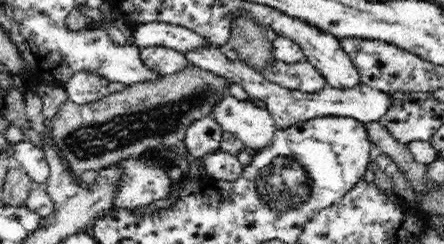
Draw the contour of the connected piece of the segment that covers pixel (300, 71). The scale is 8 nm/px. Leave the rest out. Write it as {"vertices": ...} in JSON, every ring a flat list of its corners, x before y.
{"vertices":[[307,60,292,64,274,61,263,75,270,82,302,92,320,92,328,85,318,69]]}

